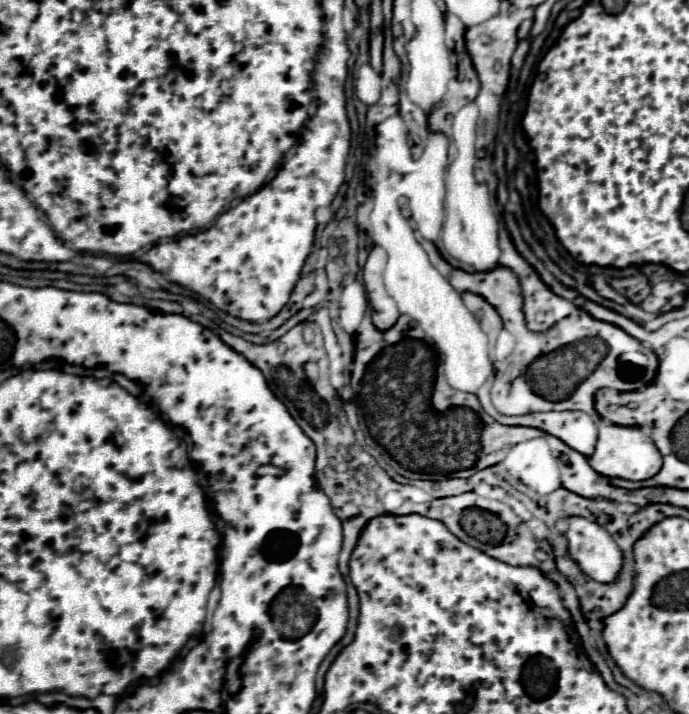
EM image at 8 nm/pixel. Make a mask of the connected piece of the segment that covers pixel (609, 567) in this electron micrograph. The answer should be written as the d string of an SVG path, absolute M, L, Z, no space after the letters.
M584 517L566 519L570 557L598 583L614 583L622 569L622 551L612 543L604 527Z

